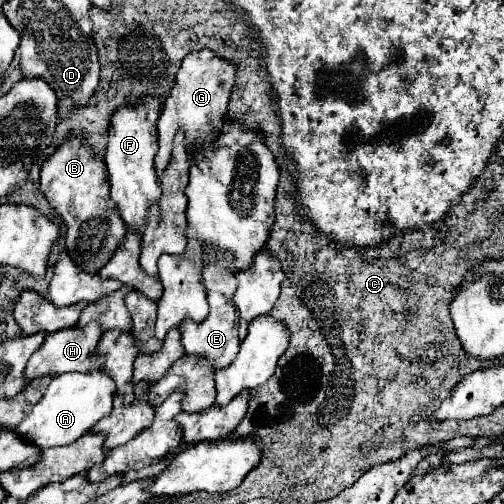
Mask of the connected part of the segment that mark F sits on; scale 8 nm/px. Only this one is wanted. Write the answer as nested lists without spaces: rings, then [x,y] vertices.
[[[147,96],[147,100],[141,100],[135,108],[119,108],[111,118],[109,144],[105,152],[111,200],[115,202],[125,226],[133,232],[145,228],[151,206],[157,204],[157,200],[161,198],[161,186],[153,168],[153,158],[157,154],[157,118],[161,114],[159,110],[161,102],[155,98],[151,100],[151,96]]]

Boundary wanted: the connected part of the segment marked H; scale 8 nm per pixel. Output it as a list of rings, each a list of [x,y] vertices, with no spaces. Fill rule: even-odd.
[[[87,324],[85,328],[65,328],[61,332],[49,334],[43,342],[43,346],[31,356],[27,370],[25,370],[25,382],[29,384],[35,378],[41,376],[59,376],[65,372],[91,372],[97,370],[97,364],[103,364],[103,356],[101,358],[93,358],[97,342],[101,338],[101,328],[99,324]]]

